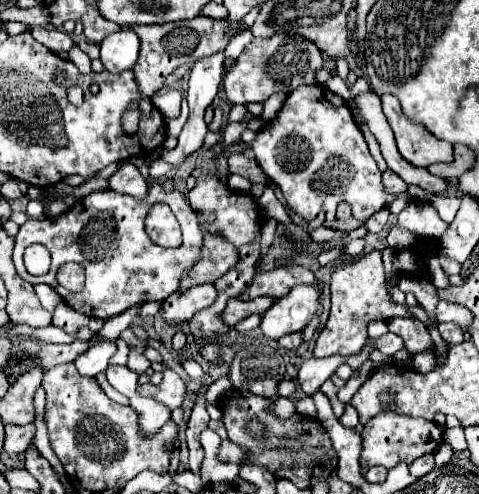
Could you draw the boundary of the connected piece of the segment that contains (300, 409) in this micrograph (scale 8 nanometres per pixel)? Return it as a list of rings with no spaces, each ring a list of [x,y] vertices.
[[[311,396],[295,400],[297,412],[303,416],[317,418],[316,407]]]

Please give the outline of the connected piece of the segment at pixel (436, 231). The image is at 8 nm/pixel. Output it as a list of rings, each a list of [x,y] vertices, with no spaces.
[[[415,204],[415,210],[403,210],[399,214],[399,226],[405,230],[411,230],[415,234],[433,240],[439,240],[446,231],[448,224],[445,223],[433,208],[433,204]]]

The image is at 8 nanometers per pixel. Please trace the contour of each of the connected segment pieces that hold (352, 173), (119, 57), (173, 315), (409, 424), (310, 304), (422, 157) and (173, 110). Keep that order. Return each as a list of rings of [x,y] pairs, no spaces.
[[[301,86],[293,90],[283,102],[277,116],[267,122],[257,132],[253,142],[245,144],[245,148],[251,148],[255,152],[257,164],[279,186],[289,208],[307,222],[311,222],[321,210],[325,212],[327,222],[333,222],[339,202],[347,202],[353,210],[353,216],[363,222],[395,200],[395,196],[383,192],[381,172],[367,148],[363,132],[353,120],[347,102],[341,96],[331,94],[325,86]]]
[[[123,28],[119,32],[113,32],[107,36],[107,40],[101,42],[101,62],[107,72],[123,72],[131,70],[137,62],[139,54],[139,38],[135,32]]]
[[[213,284],[193,286],[181,294],[175,292],[167,296],[167,300],[163,300],[161,304],[161,312],[167,326],[179,326],[189,322],[199,310],[211,306],[215,298],[217,298],[217,290]]]
[[[383,390],[379,394],[379,400],[383,404],[381,412],[365,424],[363,428],[363,452],[361,452],[361,466],[363,468],[371,468],[371,466],[383,466],[383,468],[393,468],[399,462],[405,462],[407,466],[411,466],[417,458],[425,456],[425,454],[433,454],[439,444],[443,442],[443,430],[425,420],[425,418],[411,418],[411,416],[403,416],[403,414],[395,414],[393,410],[389,410],[389,406],[395,402],[395,392],[391,390]]]
[[[295,286],[287,296],[275,300],[273,308],[261,320],[261,332],[267,338],[281,338],[291,332],[303,330],[319,308],[321,290],[313,286]]]
[[[383,94],[381,102],[383,102],[383,112],[387,116],[387,122],[391,124],[395,132],[399,152],[405,160],[409,160],[415,166],[423,166],[423,168],[435,162],[453,160],[453,146],[445,140],[431,136],[423,126],[411,124],[403,116],[401,104],[393,94]]]
[[[159,88],[153,96],[153,104],[167,116],[167,118],[177,118],[181,112],[181,92],[177,90],[167,90]]]

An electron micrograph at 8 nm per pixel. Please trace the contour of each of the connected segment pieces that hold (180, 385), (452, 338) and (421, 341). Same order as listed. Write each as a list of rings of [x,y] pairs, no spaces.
[[[165,366],[165,368],[167,370],[163,372],[163,382],[159,386],[145,384],[145,386],[139,386],[139,392],[143,392],[145,396],[151,396],[151,398],[167,404],[171,410],[175,410],[175,408],[179,408],[183,404],[187,386],[185,386],[185,382],[179,378],[179,374],[175,370],[171,370],[169,366]]]
[[[441,322],[441,324],[439,324],[439,334],[443,336],[445,342],[451,342],[451,344],[463,342],[463,330],[461,330],[461,326],[455,324],[455,322]]]
[[[391,318],[389,332],[397,334],[403,340],[409,354],[421,354],[427,350],[435,350],[429,330],[417,318]]]

